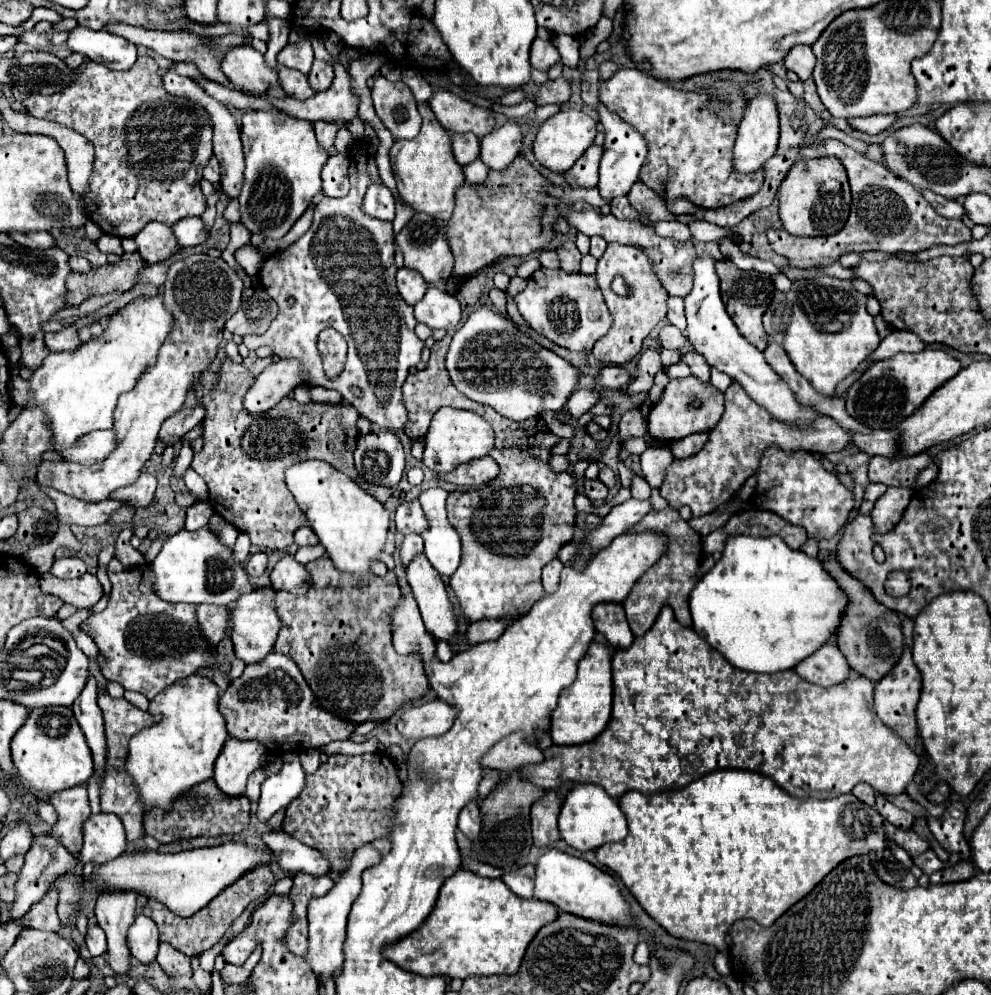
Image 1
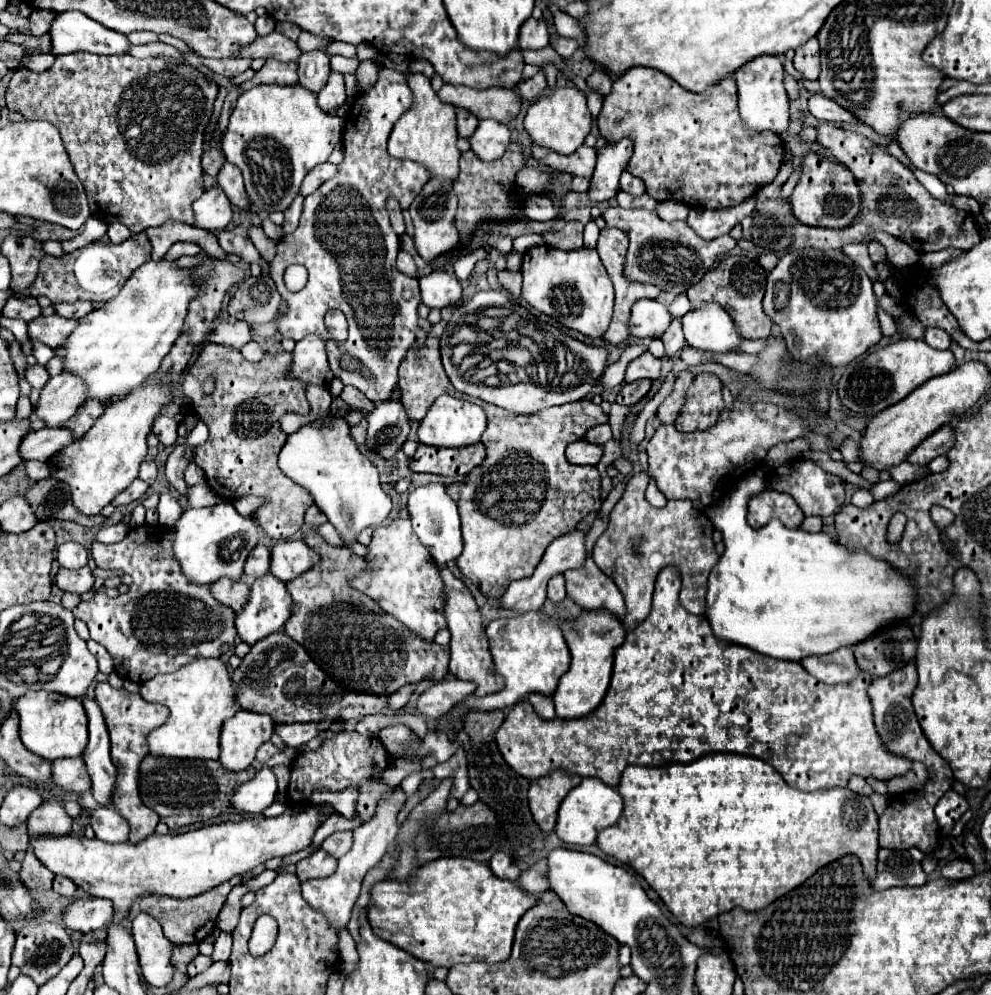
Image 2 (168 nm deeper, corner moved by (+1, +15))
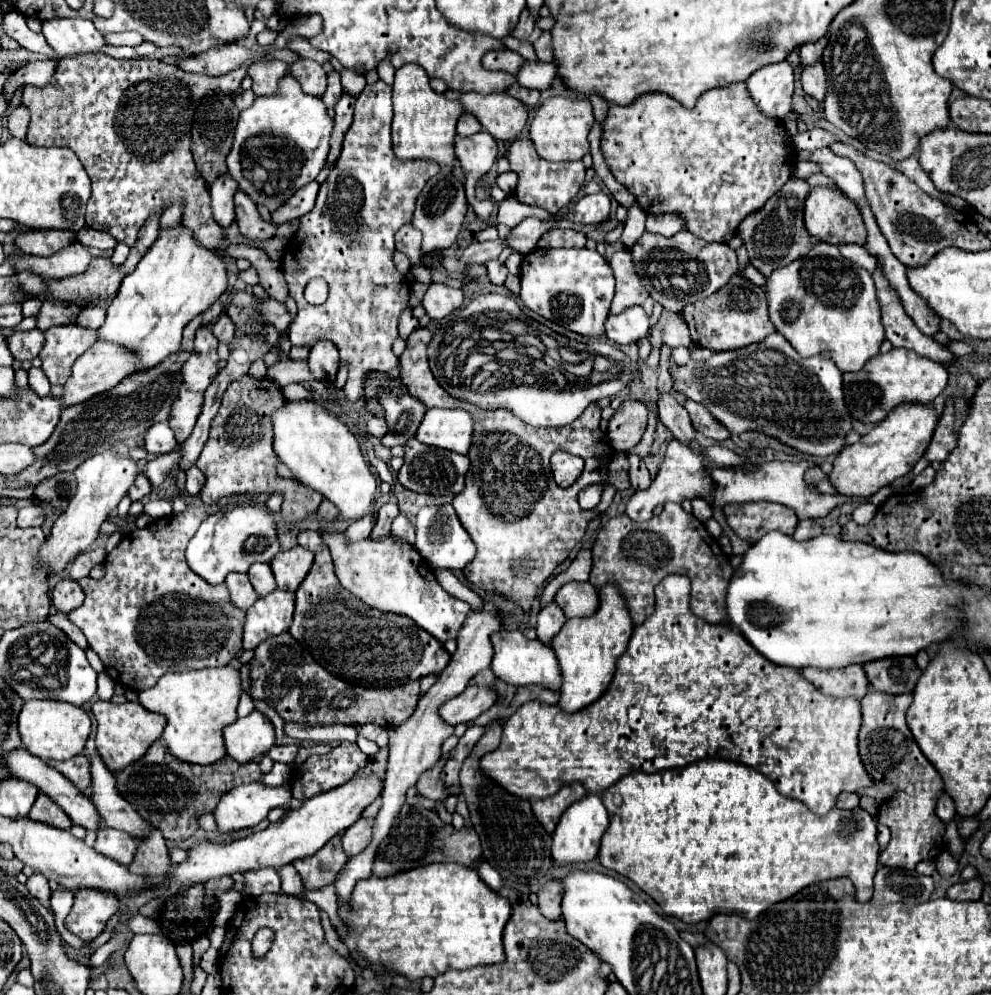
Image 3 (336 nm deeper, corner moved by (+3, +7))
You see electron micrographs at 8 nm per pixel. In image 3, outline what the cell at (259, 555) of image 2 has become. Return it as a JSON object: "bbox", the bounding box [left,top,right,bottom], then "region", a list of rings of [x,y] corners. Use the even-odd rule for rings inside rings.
{"bbox":[247,563,277,595],"region":[[[253,563],[253,565],[249,567],[247,575],[249,575],[249,581],[253,583],[253,587],[255,587],[255,591],[257,591],[259,595],[271,593],[271,591],[277,587],[269,563]]]}

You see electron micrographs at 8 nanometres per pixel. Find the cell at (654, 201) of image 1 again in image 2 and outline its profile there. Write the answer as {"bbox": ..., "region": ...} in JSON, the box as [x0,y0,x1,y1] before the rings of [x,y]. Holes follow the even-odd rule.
{"bbox":[621,171,645,195],"region":[[[623,171],[623,177],[621,177],[621,191],[625,193],[631,193],[631,195],[643,195],[645,193],[645,185],[641,179],[633,177],[631,173]]]}

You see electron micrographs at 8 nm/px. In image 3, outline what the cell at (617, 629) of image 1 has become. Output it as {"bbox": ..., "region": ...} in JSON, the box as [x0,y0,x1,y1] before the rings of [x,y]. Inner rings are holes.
{"bbox":[555,581,599,617],"region":[[[589,581],[565,583],[557,591],[555,601],[561,605],[567,617],[585,617],[593,615],[599,609],[599,593]]]}

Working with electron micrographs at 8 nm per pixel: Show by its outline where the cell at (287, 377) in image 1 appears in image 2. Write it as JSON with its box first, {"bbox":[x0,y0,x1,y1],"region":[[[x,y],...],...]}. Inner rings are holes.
{"bbox":[291,335,333,385],"region":[[[307,335],[305,339],[297,341],[293,351],[291,371],[297,379],[305,383],[329,385],[333,381],[333,373],[327,363],[325,341],[315,335]]]}

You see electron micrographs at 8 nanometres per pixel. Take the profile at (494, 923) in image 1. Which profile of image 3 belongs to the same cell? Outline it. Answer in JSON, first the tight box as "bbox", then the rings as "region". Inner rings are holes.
{"bbox":[339,863,513,979],"region":[[[433,863],[399,873],[397,877],[363,879],[353,891],[353,905],[349,905],[349,909],[339,907],[339,915],[347,925],[347,935],[343,941],[351,955],[357,957],[357,963],[361,967],[363,961],[367,965],[383,965],[385,969],[401,973],[409,979],[437,977],[447,969],[469,969],[477,965],[503,963],[503,929],[511,913],[513,907],[509,899],[489,889],[481,881],[477,869],[457,863]]]}

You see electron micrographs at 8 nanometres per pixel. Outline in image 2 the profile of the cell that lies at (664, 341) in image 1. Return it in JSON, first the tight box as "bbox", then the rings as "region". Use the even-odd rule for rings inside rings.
{"bbox":[629,299,671,339],"region":[[[643,299],[643,301],[637,301],[631,309],[629,333],[633,337],[645,339],[645,337],[653,337],[655,333],[667,331],[669,323],[671,319],[665,305],[657,303],[655,299]]]}

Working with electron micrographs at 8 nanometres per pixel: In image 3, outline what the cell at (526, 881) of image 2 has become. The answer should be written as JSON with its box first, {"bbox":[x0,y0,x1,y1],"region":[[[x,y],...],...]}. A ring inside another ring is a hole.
{"bbox":[537,881,561,919],"region":[[[547,881],[537,893],[537,905],[545,917],[559,919],[561,917],[561,883]]]}

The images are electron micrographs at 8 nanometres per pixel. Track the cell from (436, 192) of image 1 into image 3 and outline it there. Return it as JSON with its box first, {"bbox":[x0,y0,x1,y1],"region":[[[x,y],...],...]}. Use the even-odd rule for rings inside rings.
{"bbox":[393,65,463,167],"region":[[[405,65],[397,69],[393,83],[393,153],[397,159],[423,159],[439,167],[453,167],[455,163],[455,125],[463,113],[461,103],[447,101],[429,87],[429,77],[419,65]]]}

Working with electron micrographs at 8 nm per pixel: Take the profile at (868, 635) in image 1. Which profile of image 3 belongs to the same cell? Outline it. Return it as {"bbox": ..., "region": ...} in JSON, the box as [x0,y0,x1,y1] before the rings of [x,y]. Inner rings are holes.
{"bbox":[863,657,921,695],"region":[[[885,657],[879,661],[869,661],[863,667],[871,687],[891,695],[911,693],[921,675],[915,657]]]}

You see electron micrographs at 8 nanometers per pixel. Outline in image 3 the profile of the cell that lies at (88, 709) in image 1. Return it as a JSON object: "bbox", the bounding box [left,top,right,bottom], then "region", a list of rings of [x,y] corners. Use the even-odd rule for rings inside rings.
{"bbox":[89,753,149,839],"region":[[[93,753],[89,757],[91,765],[91,779],[93,779],[93,793],[91,801],[101,817],[101,821],[107,827],[121,829],[129,833],[131,837],[139,839],[147,833],[149,823],[139,817],[139,813],[117,793],[115,777],[99,757],[99,753]]]}

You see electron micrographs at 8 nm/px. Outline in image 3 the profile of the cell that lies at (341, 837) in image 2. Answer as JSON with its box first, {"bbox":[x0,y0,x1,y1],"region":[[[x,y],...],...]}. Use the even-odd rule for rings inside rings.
{"bbox":[341,819,373,857],"region":[[[359,819],[355,825],[351,825],[343,833],[341,845],[343,845],[343,851],[347,853],[347,857],[353,857],[353,855],[361,853],[361,849],[365,849],[365,845],[369,843],[369,837],[371,837],[371,825],[373,825],[371,819],[369,821]]]}

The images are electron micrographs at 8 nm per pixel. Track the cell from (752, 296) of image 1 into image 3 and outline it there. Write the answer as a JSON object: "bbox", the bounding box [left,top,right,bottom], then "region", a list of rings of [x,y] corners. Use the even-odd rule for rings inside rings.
{"bbox":[683,273,775,351],"region":[[[739,273],[733,275],[731,281],[711,297],[685,305],[683,313],[691,329],[693,341],[711,351],[735,351],[751,343],[759,343],[775,331],[767,315],[765,289],[757,287],[755,283],[751,283],[747,277],[741,277]]]}

